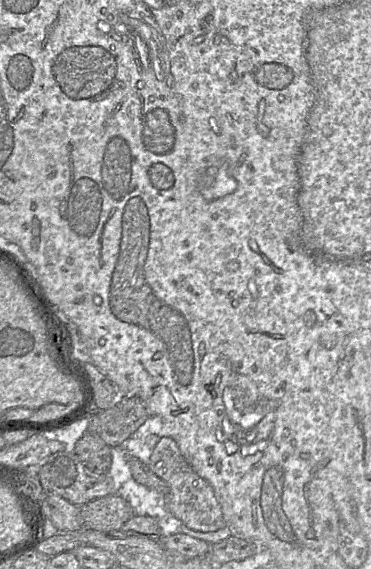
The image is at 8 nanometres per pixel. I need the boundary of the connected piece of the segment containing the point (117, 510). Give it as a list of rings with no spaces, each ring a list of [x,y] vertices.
[[[116,494],[94,499],[80,506],[84,527],[99,531],[120,530],[134,516],[130,504]]]

